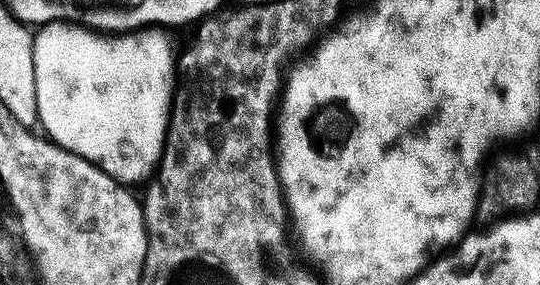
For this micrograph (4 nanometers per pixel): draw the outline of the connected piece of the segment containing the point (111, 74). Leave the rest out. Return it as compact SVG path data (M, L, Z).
M66 20L48 22L37 27L34 34L34 79L36 80L36 108L38 122L43 126L45 137L68 152L81 158L87 158L94 166L99 166L105 174L112 176L123 184L130 182L145 183L146 177L153 175L158 159L161 157L161 148L165 145L166 128L169 125L170 108L173 101L173 92L176 88L176 54L170 51L170 42L165 38L163 31L158 28L143 28L137 32L127 32L114 37L103 36L81 24L71 24Z

